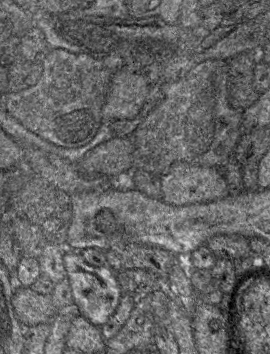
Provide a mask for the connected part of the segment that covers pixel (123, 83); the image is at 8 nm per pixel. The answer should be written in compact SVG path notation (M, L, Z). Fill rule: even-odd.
M120 70L111 76L102 108L102 122L135 118L140 112L150 85L140 73Z

